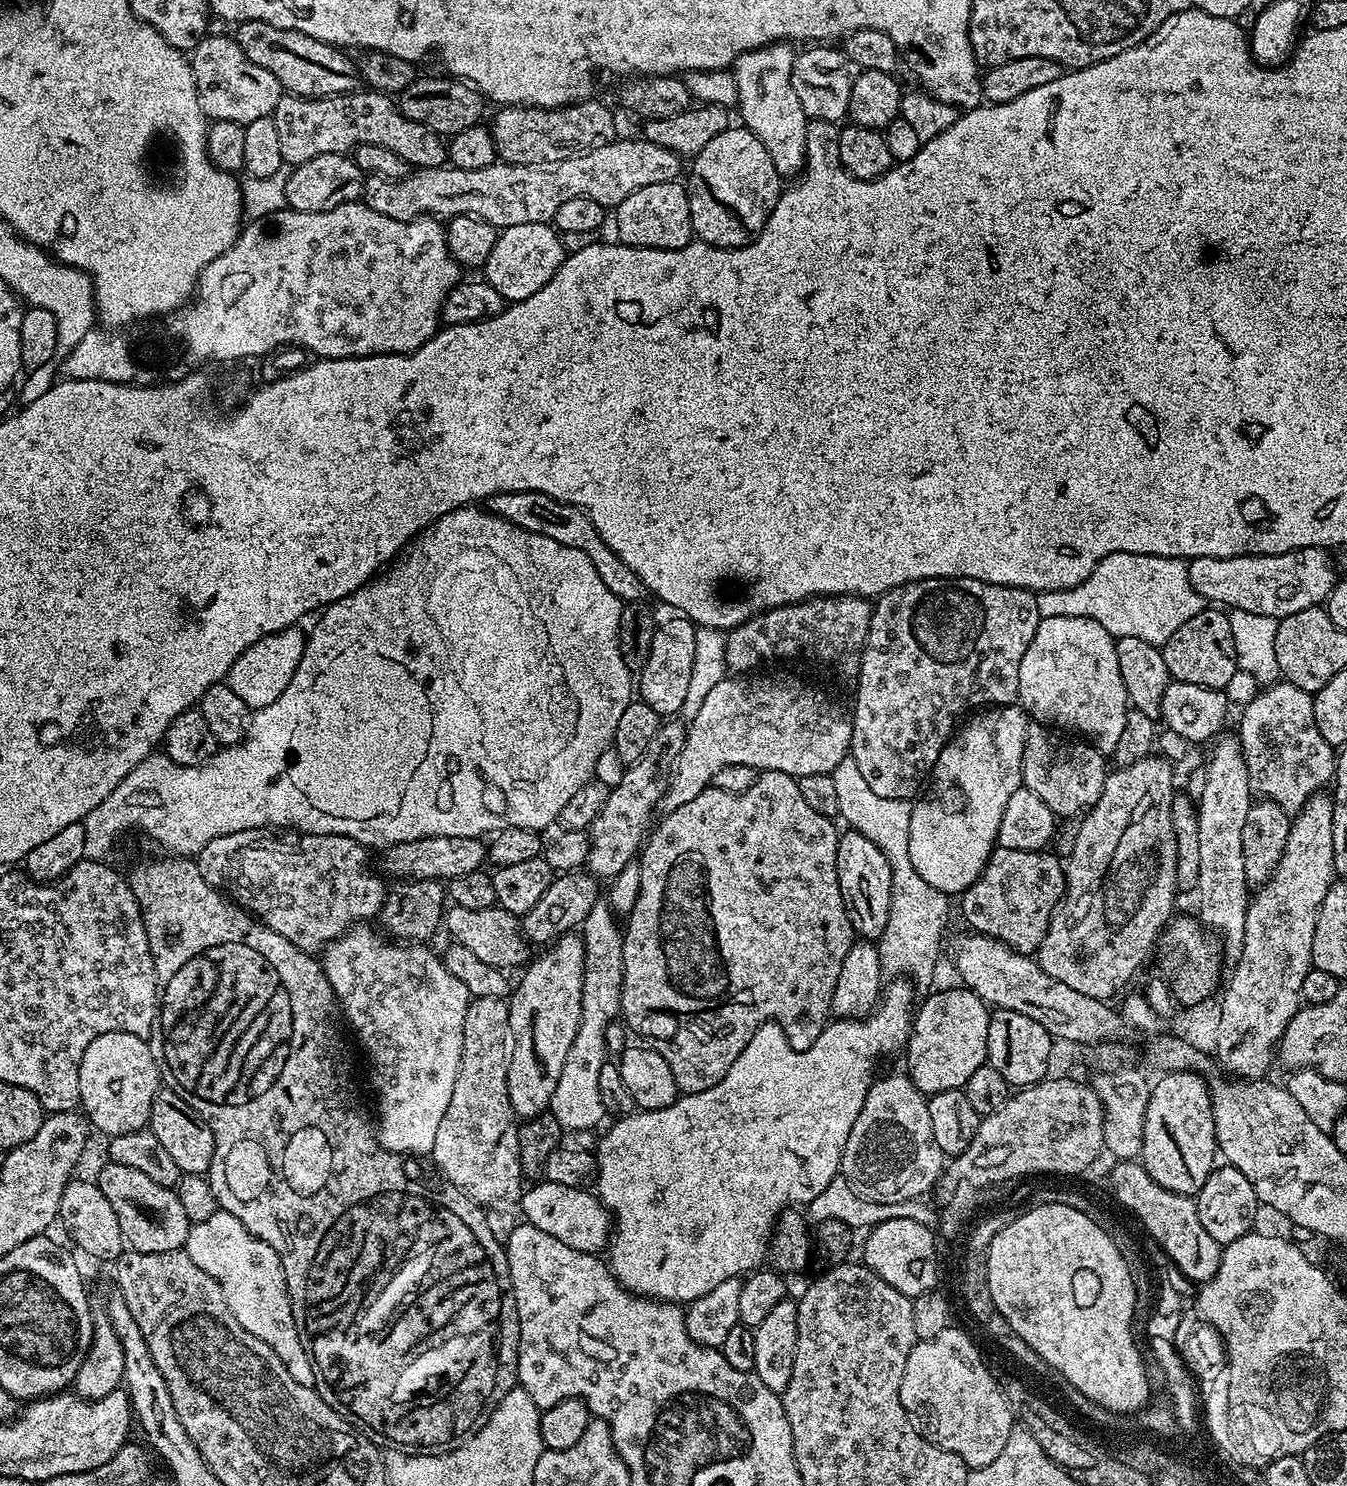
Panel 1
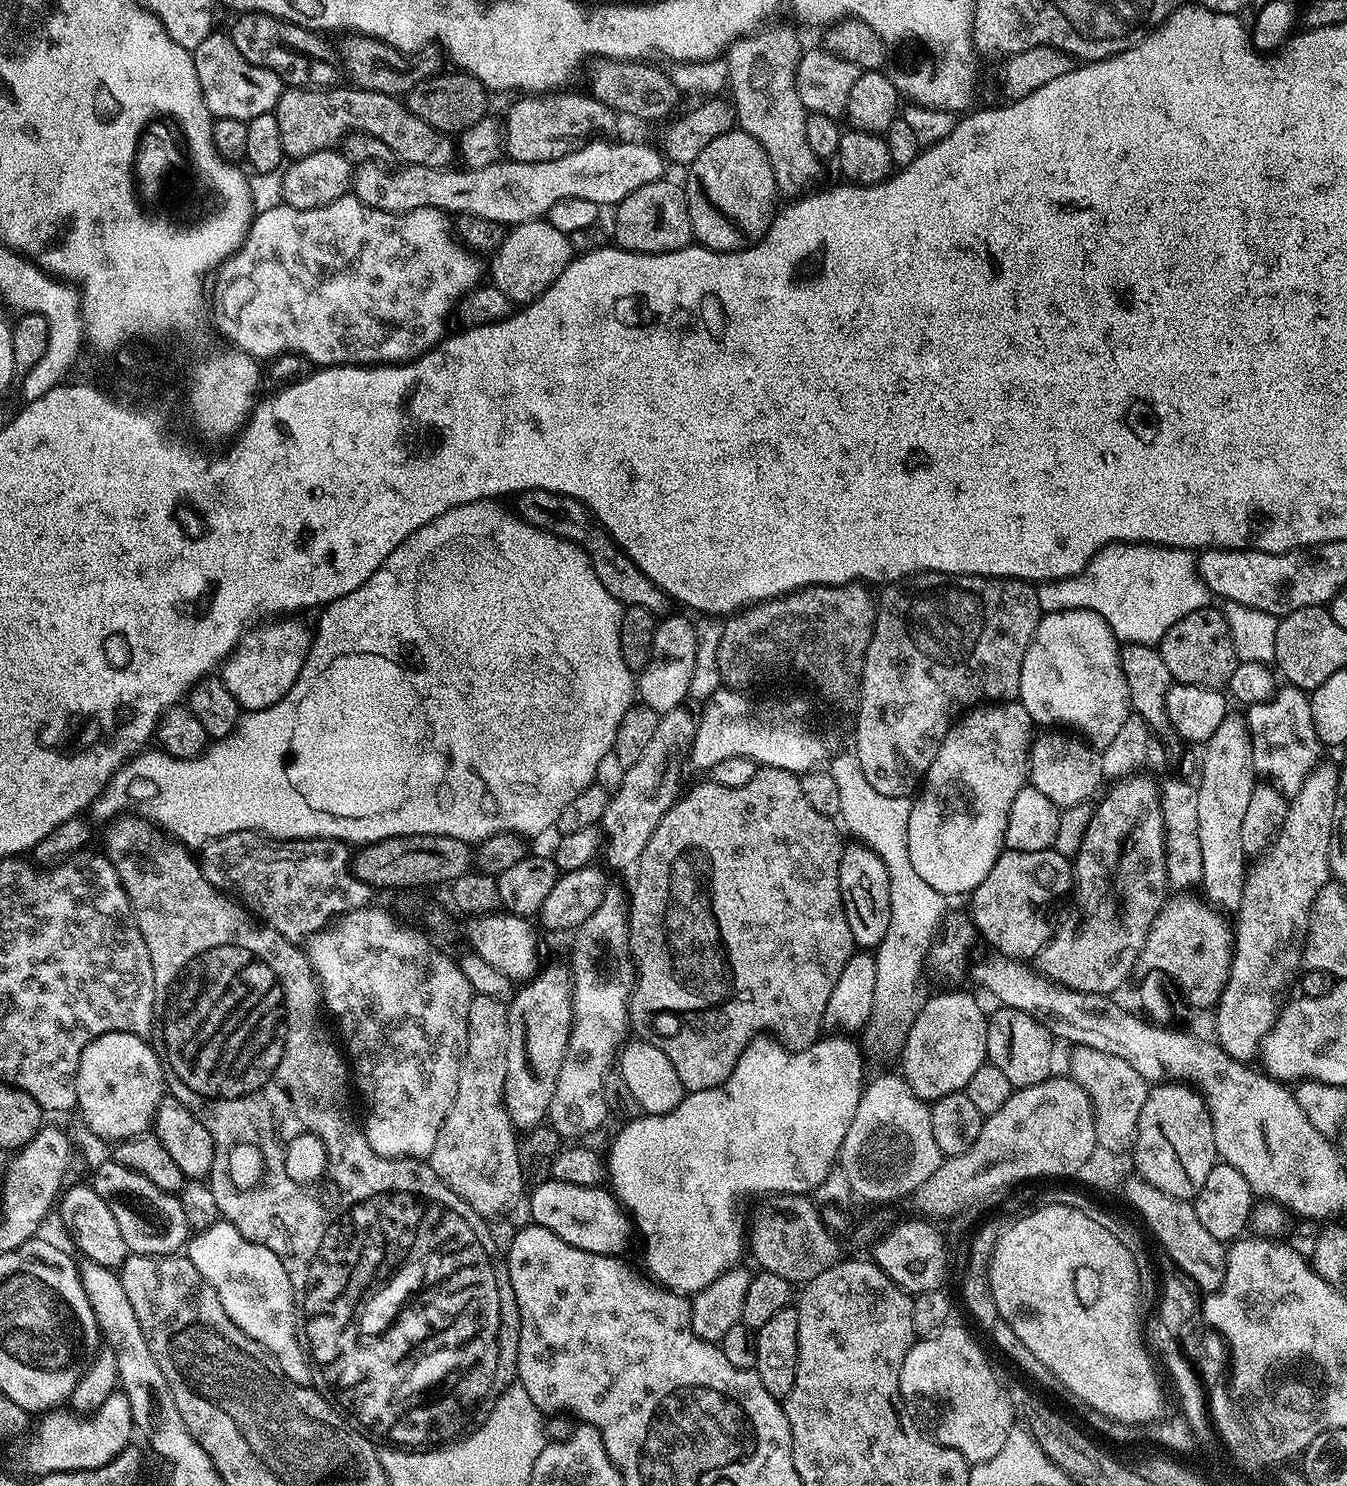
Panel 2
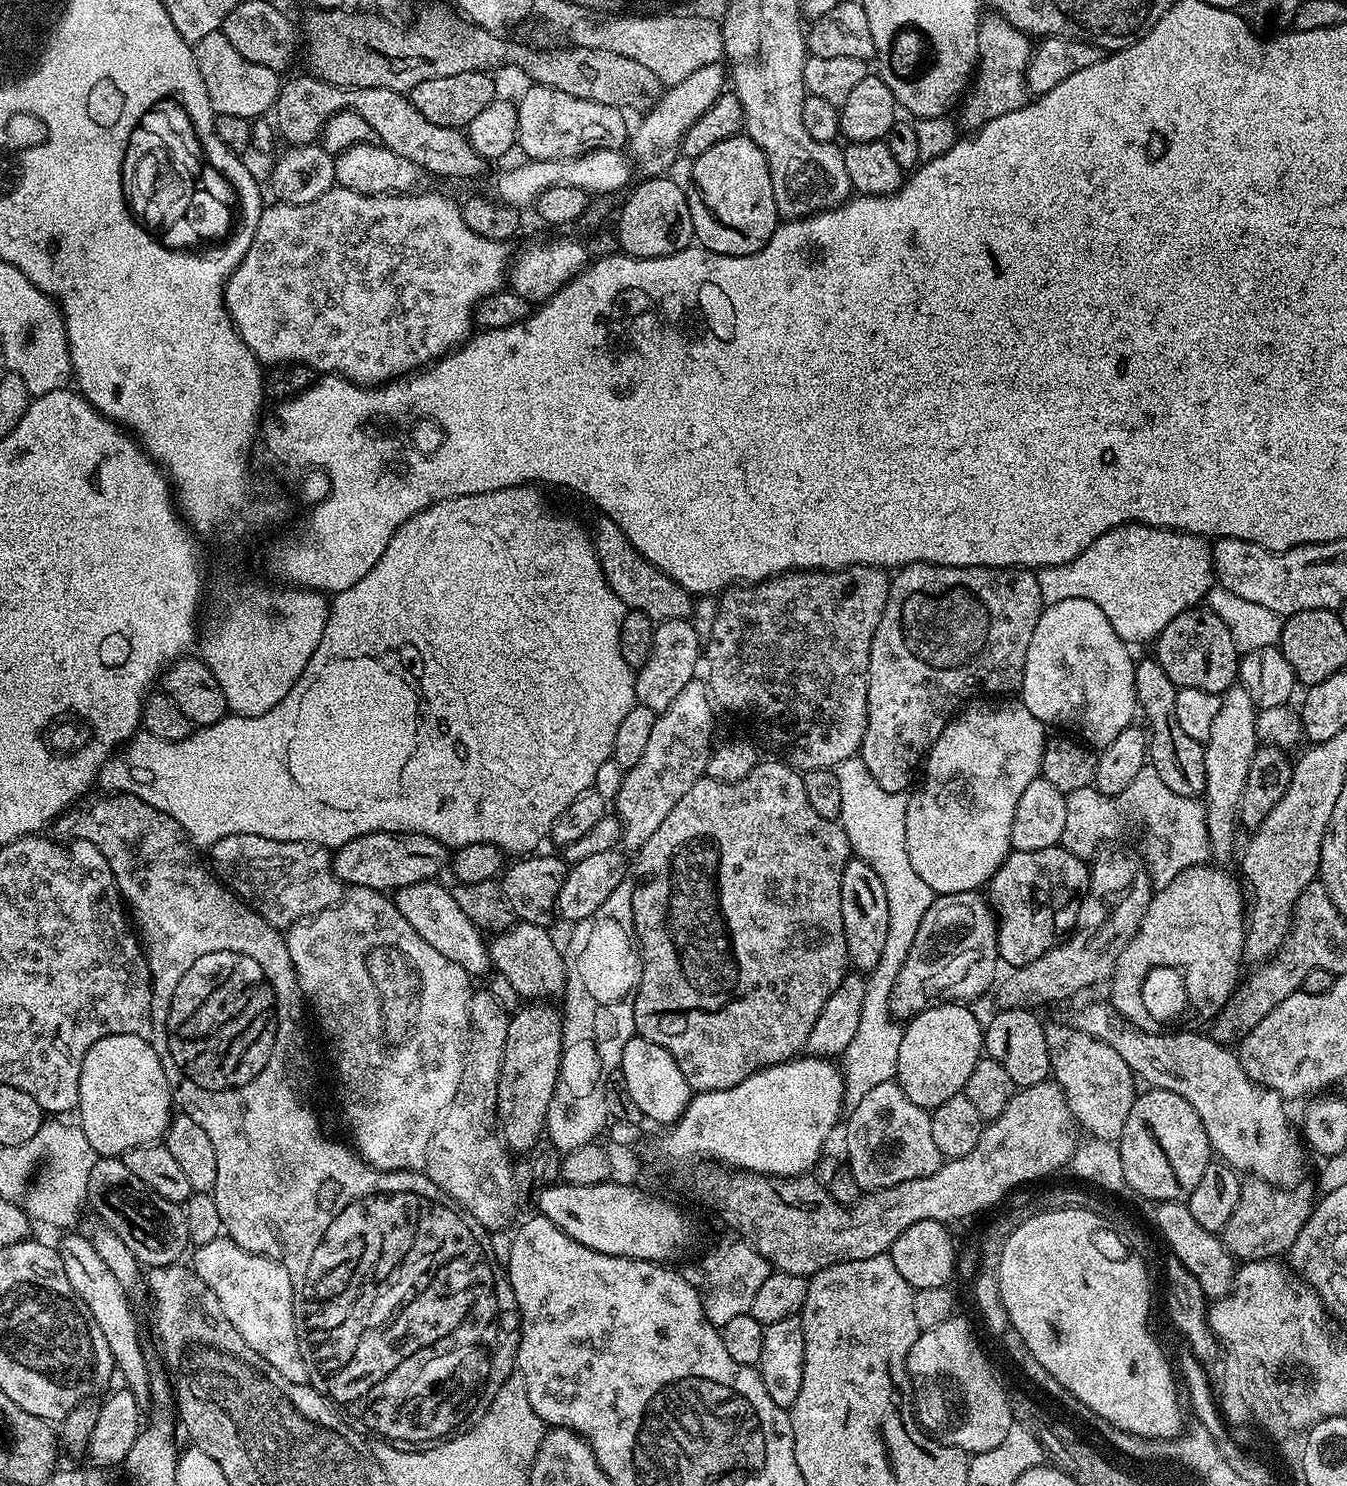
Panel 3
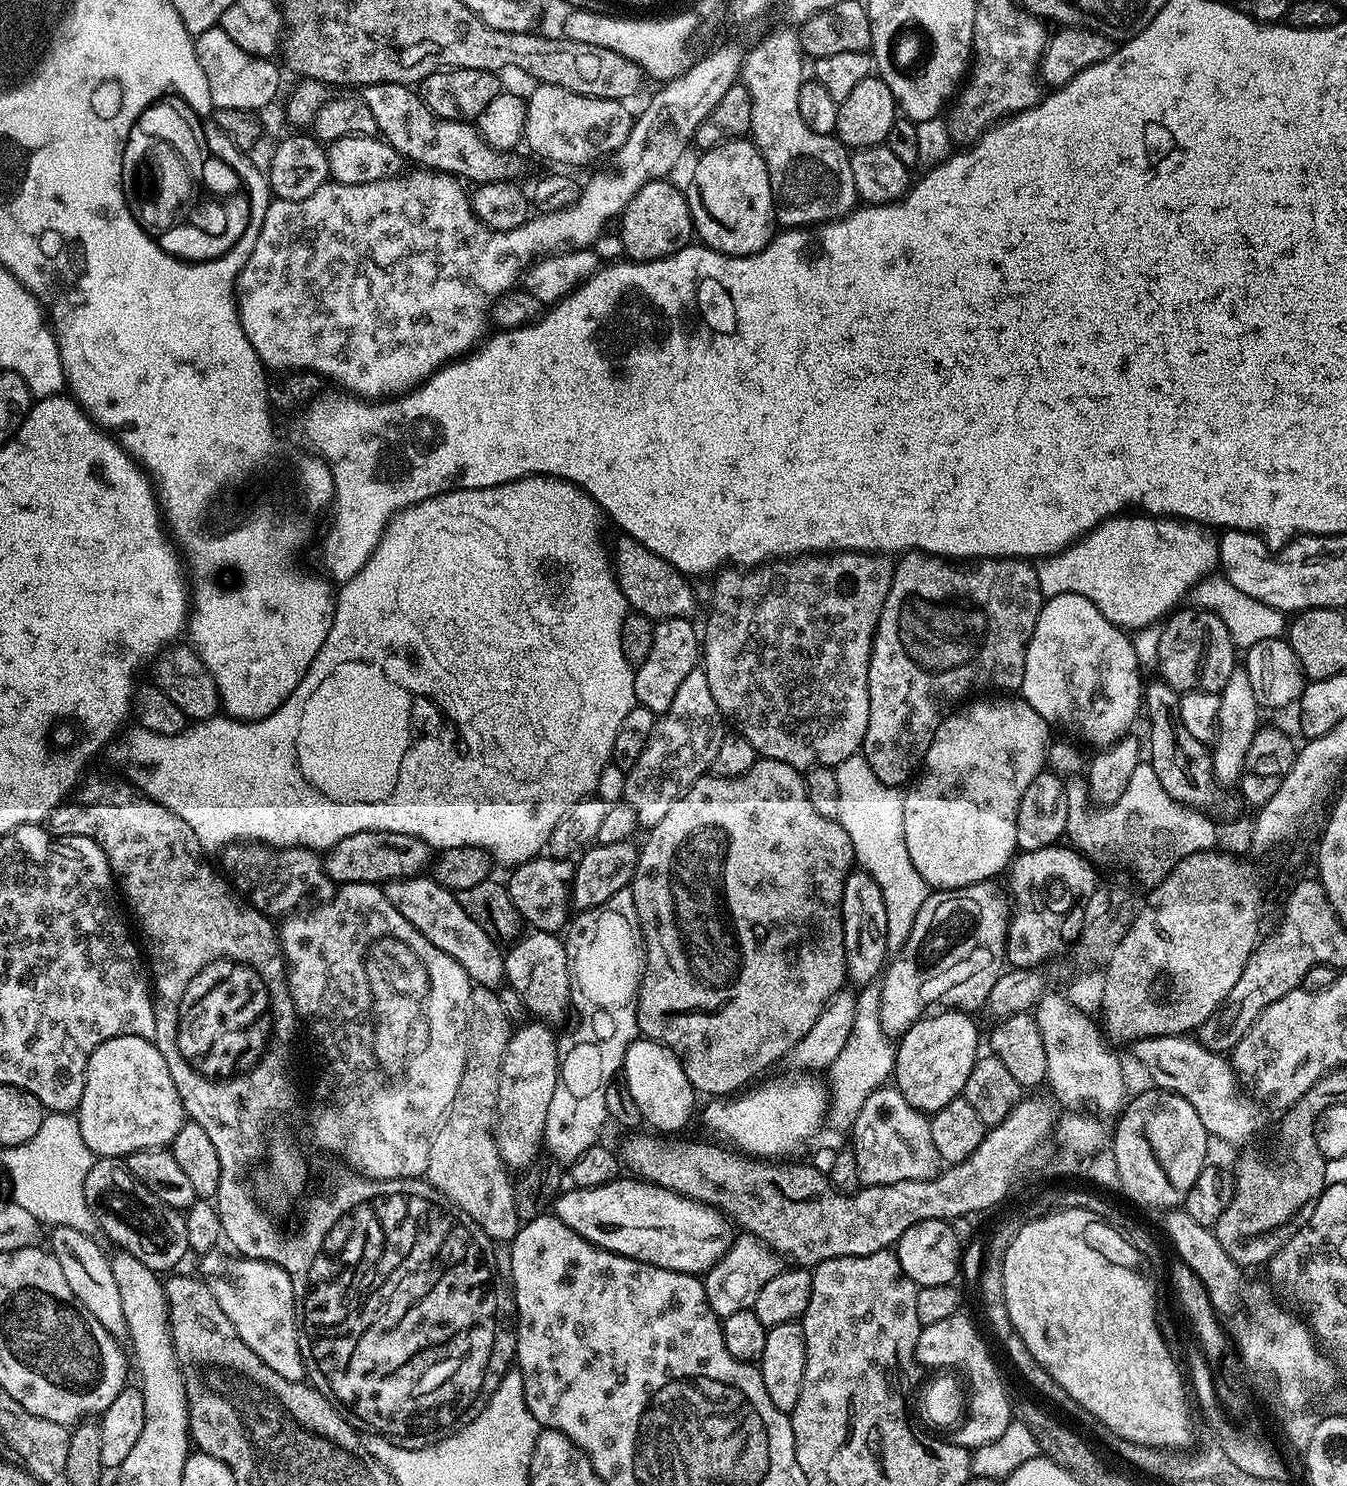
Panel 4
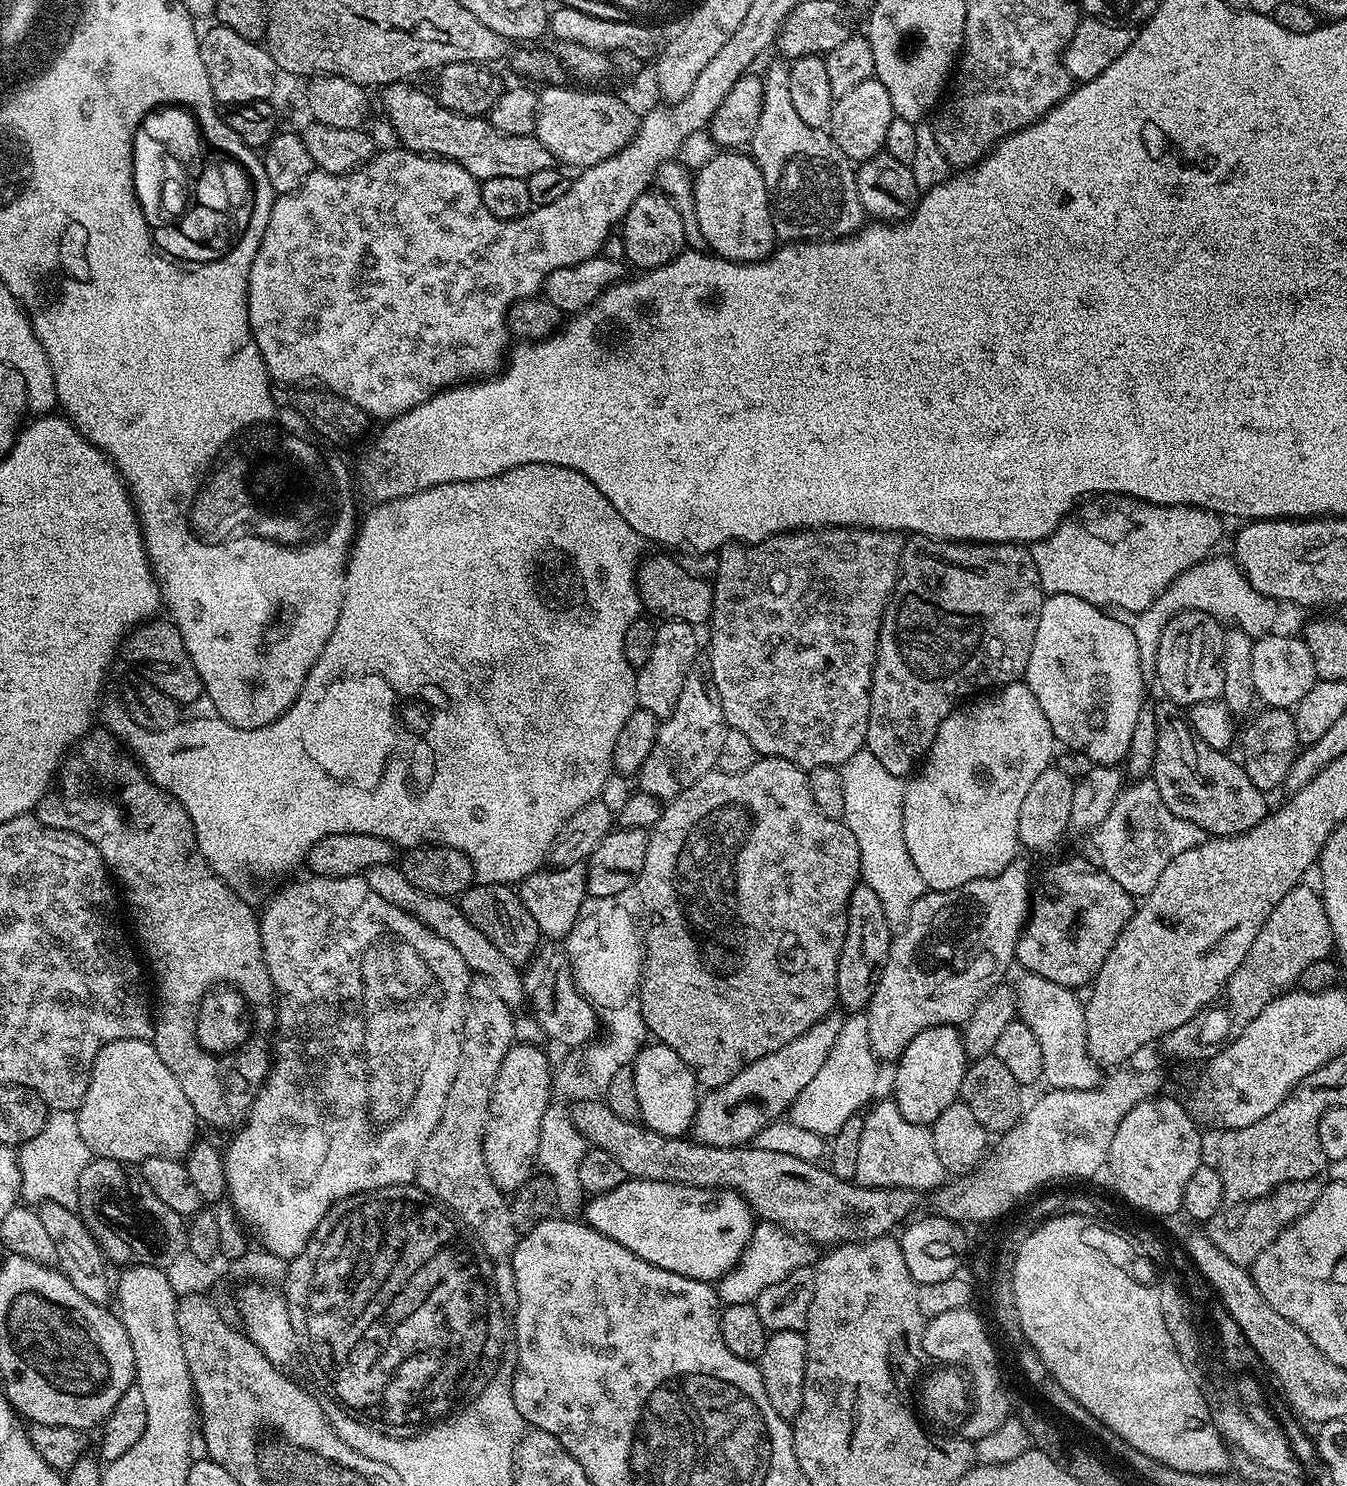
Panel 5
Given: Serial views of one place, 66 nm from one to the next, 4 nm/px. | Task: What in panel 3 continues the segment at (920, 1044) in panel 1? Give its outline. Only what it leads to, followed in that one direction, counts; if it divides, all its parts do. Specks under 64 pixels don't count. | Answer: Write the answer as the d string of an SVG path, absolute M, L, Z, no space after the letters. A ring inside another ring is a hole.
M936 1002L917 1012L903 1025L902 1046L898 1046L895 1083L914 1102L929 1110L942 1106L946 1098L961 1095L974 1066L982 1058L982 1020L964 1002Z

